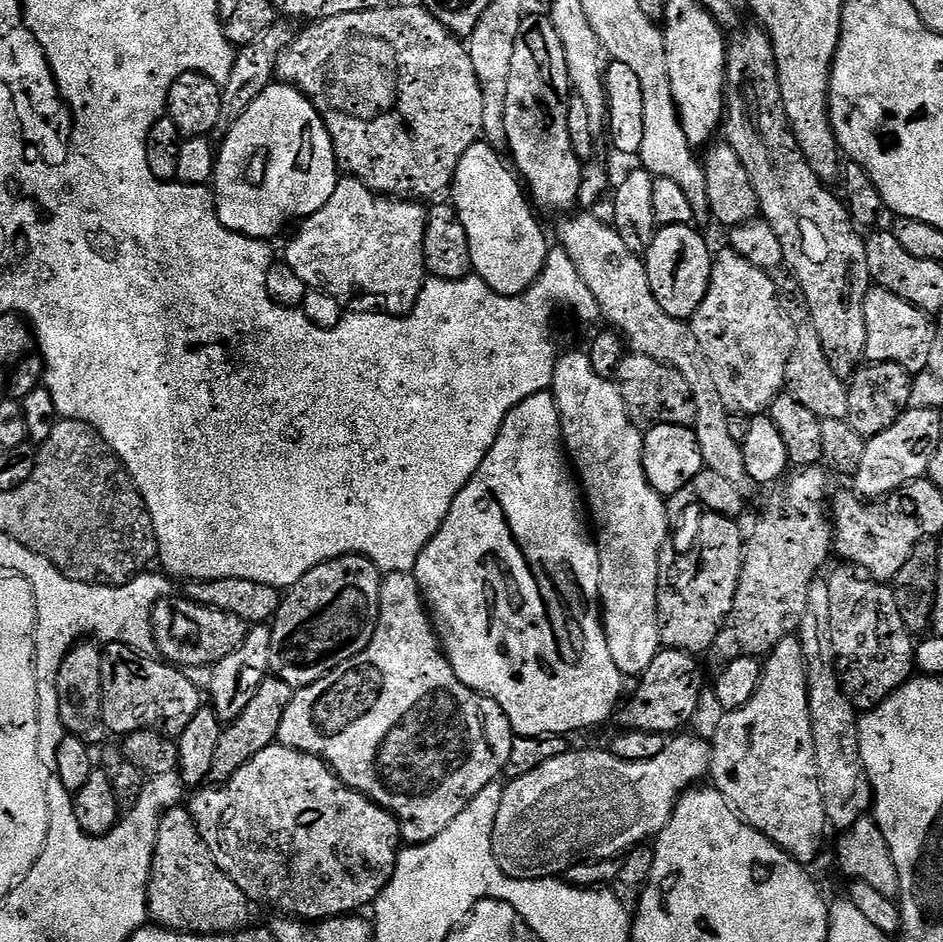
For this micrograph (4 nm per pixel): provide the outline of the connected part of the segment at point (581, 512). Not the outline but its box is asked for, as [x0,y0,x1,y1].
[414,391,626,737]

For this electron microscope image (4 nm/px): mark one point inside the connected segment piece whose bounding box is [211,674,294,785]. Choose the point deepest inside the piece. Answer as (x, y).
(254, 730)

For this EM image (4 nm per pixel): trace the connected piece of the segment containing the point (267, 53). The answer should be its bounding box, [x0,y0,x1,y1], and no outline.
[208,18,295,146]

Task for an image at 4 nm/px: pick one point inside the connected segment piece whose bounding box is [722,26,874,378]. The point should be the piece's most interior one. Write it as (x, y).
(826, 251)

